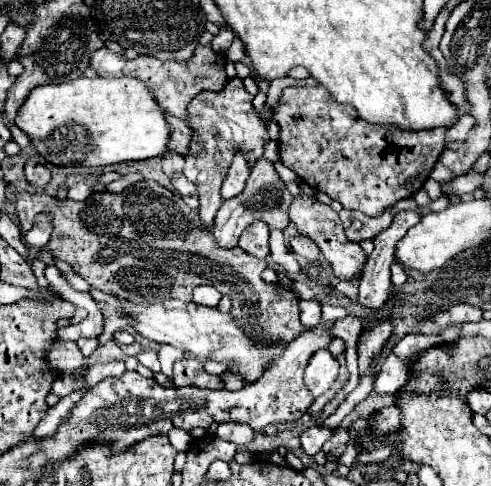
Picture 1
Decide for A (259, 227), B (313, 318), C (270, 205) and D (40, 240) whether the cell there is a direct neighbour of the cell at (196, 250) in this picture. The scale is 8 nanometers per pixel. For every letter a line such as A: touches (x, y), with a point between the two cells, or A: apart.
A: touches (250, 253)
B: touches (299, 316)
C: touches (217, 244)
D: touches (51, 225)

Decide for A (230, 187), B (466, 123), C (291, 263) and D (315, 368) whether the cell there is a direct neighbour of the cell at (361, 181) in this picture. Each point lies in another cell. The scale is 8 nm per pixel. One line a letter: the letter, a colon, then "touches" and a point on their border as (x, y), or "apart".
A: apart
B: touches (444, 137)
C: apart
D: apart

